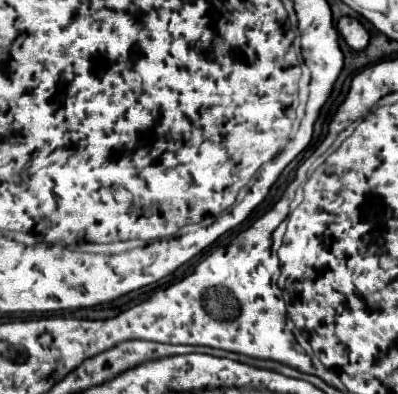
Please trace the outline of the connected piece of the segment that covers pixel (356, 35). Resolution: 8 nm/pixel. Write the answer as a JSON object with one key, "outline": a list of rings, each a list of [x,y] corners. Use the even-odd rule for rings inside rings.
{"outline":[[[350,16],[340,18],[340,22],[338,22],[338,30],[340,30],[342,38],[346,40],[346,44],[348,44],[352,50],[362,52],[362,50],[368,46],[370,36],[368,36],[366,28],[364,28],[356,18],[350,18]]]}

